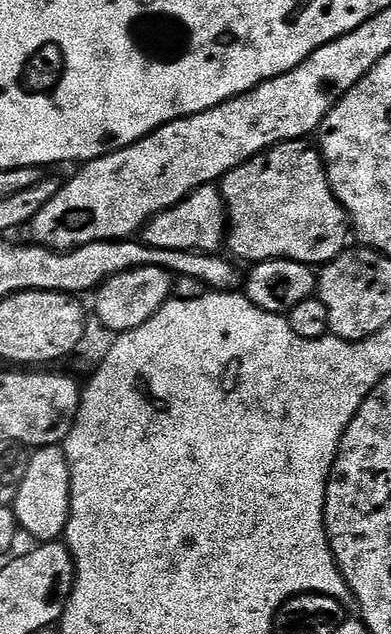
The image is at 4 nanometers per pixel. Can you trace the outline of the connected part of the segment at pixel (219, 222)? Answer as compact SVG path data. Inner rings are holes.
M215 184L203 185L174 207L152 218L142 230L142 241L152 249L183 253L216 253L219 245L225 244L227 227L228 211L224 207L224 196Z

